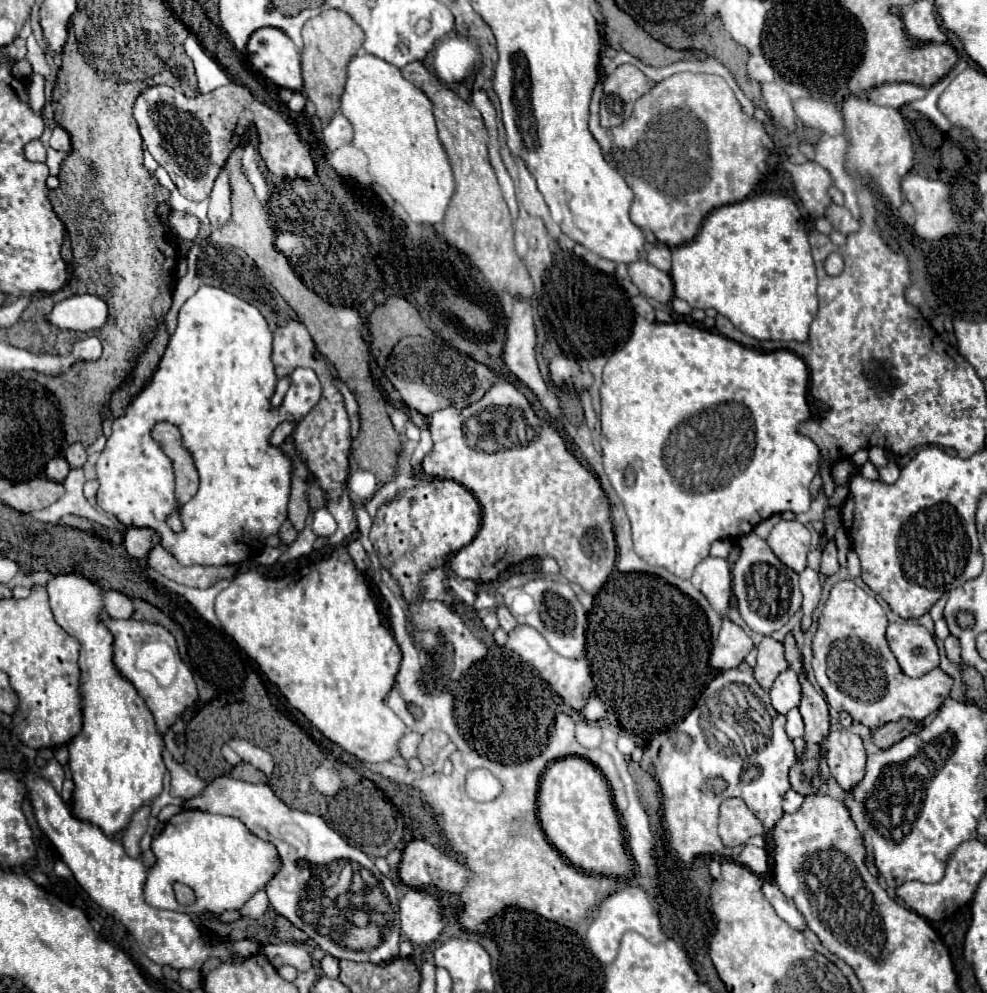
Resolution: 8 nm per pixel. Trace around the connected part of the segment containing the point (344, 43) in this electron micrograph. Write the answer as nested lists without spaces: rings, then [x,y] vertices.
[[[325,8],[315,18],[307,20],[303,26],[303,52],[301,52],[301,66],[303,66],[303,94],[315,104],[317,116],[327,124],[333,116],[335,108],[339,110],[339,98],[343,94],[345,78],[347,78],[347,62],[353,54],[361,50],[363,32],[357,22],[335,8]]]

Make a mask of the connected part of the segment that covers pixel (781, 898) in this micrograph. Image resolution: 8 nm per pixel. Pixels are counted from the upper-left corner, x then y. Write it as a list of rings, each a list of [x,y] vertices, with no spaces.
[[[765,882],[765,884],[763,884],[763,892],[765,892],[765,898],[773,904],[777,916],[783,918],[791,928],[795,928],[795,930],[799,930],[799,932],[809,930],[809,926],[807,926],[807,922],[805,922],[805,916],[797,910],[795,902],[789,900],[783,892],[779,892],[779,888],[777,888],[775,884]]]

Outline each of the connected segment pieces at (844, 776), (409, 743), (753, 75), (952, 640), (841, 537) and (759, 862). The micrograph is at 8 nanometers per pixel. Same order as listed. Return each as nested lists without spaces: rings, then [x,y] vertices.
[[[829,730],[819,746],[829,764],[831,776],[849,792],[865,772],[865,748],[861,736],[849,730]]]
[[[409,732],[403,736],[401,740],[401,756],[403,758],[415,758],[417,756],[417,746],[421,742],[421,734],[415,734],[415,732]]]
[[[753,54],[747,62],[747,74],[751,80],[757,82],[771,82],[773,80],[773,68],[765,62],[761,54]]]
[[[949,636],[949,638],[945,638],[945,652],[947,652],[947,656],[949,656],[949,660],[953,660],[953,662],[961,662],[961,648],[959,648],[959,640],[955,638],[955,636]]]
[[[839,528],[835,532],[835,544],[837,544],[837,550],[839,550],[839,564],[845,566],[845,562],[847,562],[845,560],[845,554],[849,550],[849,538],[847,538],[847,532],[843,528]]]
[[[745,846],[741,854],[737,856],[737,862],[753,870],[755,874],[765,874],[767,872],[767,852],[759,846]]]

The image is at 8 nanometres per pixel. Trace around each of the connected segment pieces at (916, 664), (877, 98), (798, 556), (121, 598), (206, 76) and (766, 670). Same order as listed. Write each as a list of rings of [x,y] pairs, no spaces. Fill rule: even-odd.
[[[889,624],[887,642],[899,662],[899,668],[911,678],[921,678],[939,666],[937,644],[921,624]]]
[[[893,82],[893,84],[881,84],[869,92],[869,100],[881,104],[881,106],[893,106],[901,108],[903,104],[909,104],[913,100],[919,100],[927,94],[927,88],[909,84],[909,82]]]
[[[781,520],[773,526],[767,544],[775,552],[775,556],[795,572],[803,572],[807,566],[809,552],[809,530],[797,520]]]
[[[109,590],[105,594],[105,612],[111,618],[127,620],[127,618],[133,616],[135,608],[133,608],[133,602],[131,602],[129,596],[125,596],[123,592],[117,592],[117,590]]]
[[[193,34],[185,40],[185,52],[193,62],[199,93],[211,92],[231,82],[223,66],[207,54],[203,44]],[[211,80],[217,80],[217,82],[211,82]]]
[[[771,636],[763,638],[761,644],[757,646],[757,650],[759,650],[759,654],[757,654],[757,666],[753,668],[753,676],[761,684],[761,688],[769,690],[773,686],[775,678],[783,670],[787,670],[789,664],[783,656],[783,644]]]

